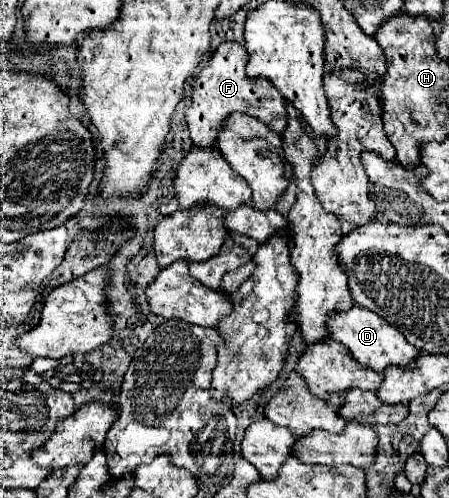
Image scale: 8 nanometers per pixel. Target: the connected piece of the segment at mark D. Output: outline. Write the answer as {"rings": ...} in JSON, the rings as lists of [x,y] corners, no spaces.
{"rings":[[[353,306],[345,312],[333,312],[333,316],[327,320],[327,330],[329,330],[331,340],[345,344],[349,348],[349,352],[357,358],[359,364],[373,368],[375,372],[381,372],[389,364],[405,366],[405,364],[409,364],[409,360],[419,356],[419,350],[413,348],[405,340],[405,336],[401,336],[401,332],[397,328],[393,328],[385,320],[381,320],[375,312],[369,312],[367,308],[361,308],[361,306]]]}

